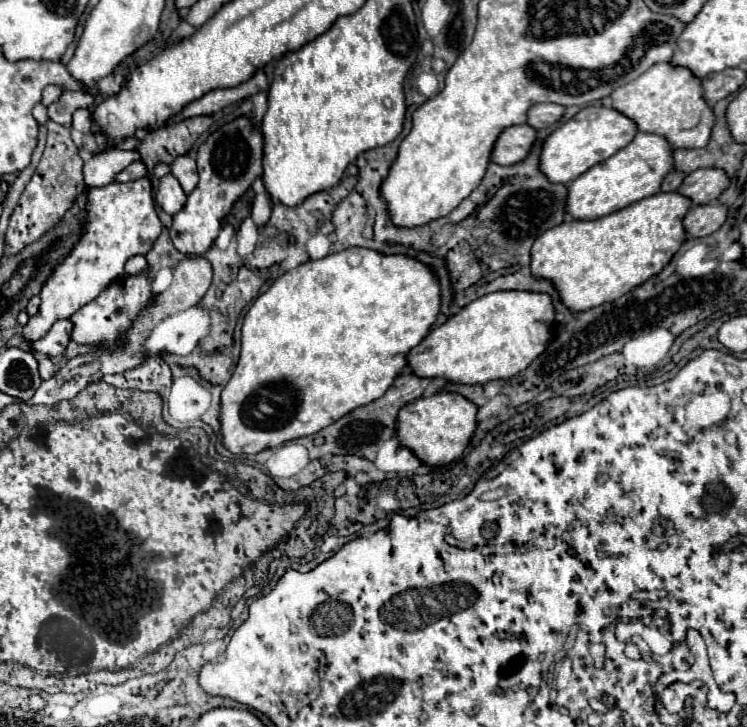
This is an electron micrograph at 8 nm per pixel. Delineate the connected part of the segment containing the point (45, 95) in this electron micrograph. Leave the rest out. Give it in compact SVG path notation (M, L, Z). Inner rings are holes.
M48 85L48 87L42 91L42 103L44 103L44 105L50 105L50 103L58 101L62 91L64 91L62 87L56 87L56 85Z

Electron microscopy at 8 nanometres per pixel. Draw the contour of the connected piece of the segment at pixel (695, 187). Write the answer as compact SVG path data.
M696 169L694 173L686 175L678 193L690 197L694 205L704 205L716 203L718 197L728 189L728 185L730 177L726 177L722 169Z

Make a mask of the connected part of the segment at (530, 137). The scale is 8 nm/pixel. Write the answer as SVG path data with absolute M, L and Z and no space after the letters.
M514 125L500 133L494 149L492 161L498 165L516 165L524 161L536 141L536 129L530 125Z

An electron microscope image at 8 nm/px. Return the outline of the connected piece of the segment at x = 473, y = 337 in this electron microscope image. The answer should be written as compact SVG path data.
M516 289L494 291L468 303L466 307L462 307L460 313L452 315L444 325L432 329L422 339L422 343L408 353L408 363L418 377L446 377L450 381L466 383L466 385L486 383L492 379L508 379L520 373L522 369L526 369L526 365L530 365L534 357L546 351L546 345L550 345L550 337L554 337L554 329L552 329L554 317L556 317L556 309L548 293L530 293L530 291L516 291Z

